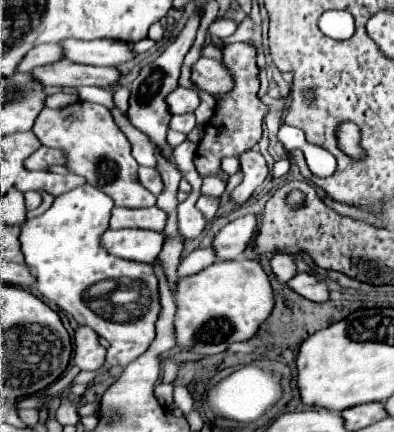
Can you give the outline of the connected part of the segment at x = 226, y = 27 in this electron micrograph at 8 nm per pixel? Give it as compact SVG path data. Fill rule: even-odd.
M217 18L211 26L209 26L209 34L211 38L215 40L221 40L221 38L229 38L233 32L237 30L237 24L233 20L227 20L227 18Z

